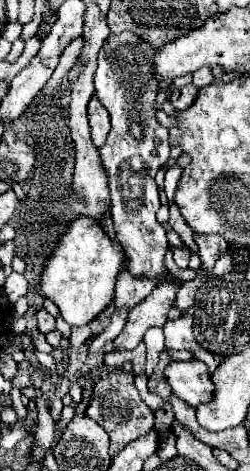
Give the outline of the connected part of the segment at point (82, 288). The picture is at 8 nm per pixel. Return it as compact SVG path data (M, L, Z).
M82 216L70 224L66 236L46 262L40 278L40 292L54 300L70 326L88 326L114 302L114 288L122 268L126 268L126 254L120 242L108 238L94 218Z

